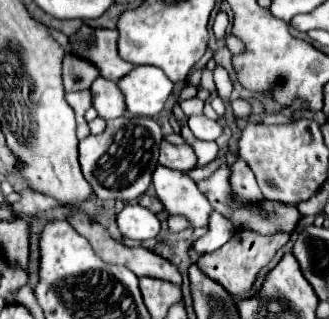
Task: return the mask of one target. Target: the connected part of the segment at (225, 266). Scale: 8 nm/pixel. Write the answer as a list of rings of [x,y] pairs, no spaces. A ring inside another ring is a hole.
[[[237,230],[235,236],[217,252],[209,252],[197,258],[197,266],[201,268],[201,272],[205,272],[211,280],[217,280],[217,284],[221,284],[235,300],[247,298],[253,292],[253,282],[259,274],[263,274],[265,270],[269,270],[271,258],[273,254],[289,240],[287,232],[279,232],[273,236],[261,236],[253,230]]]

